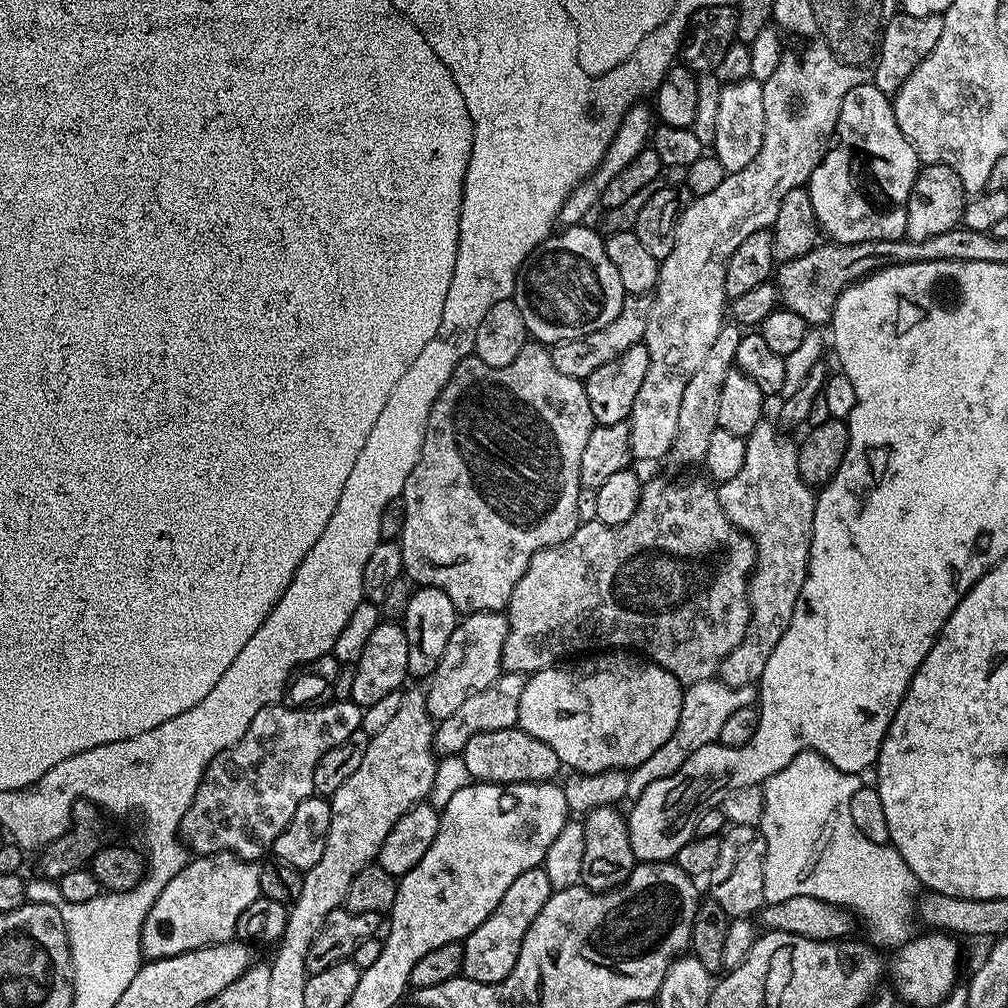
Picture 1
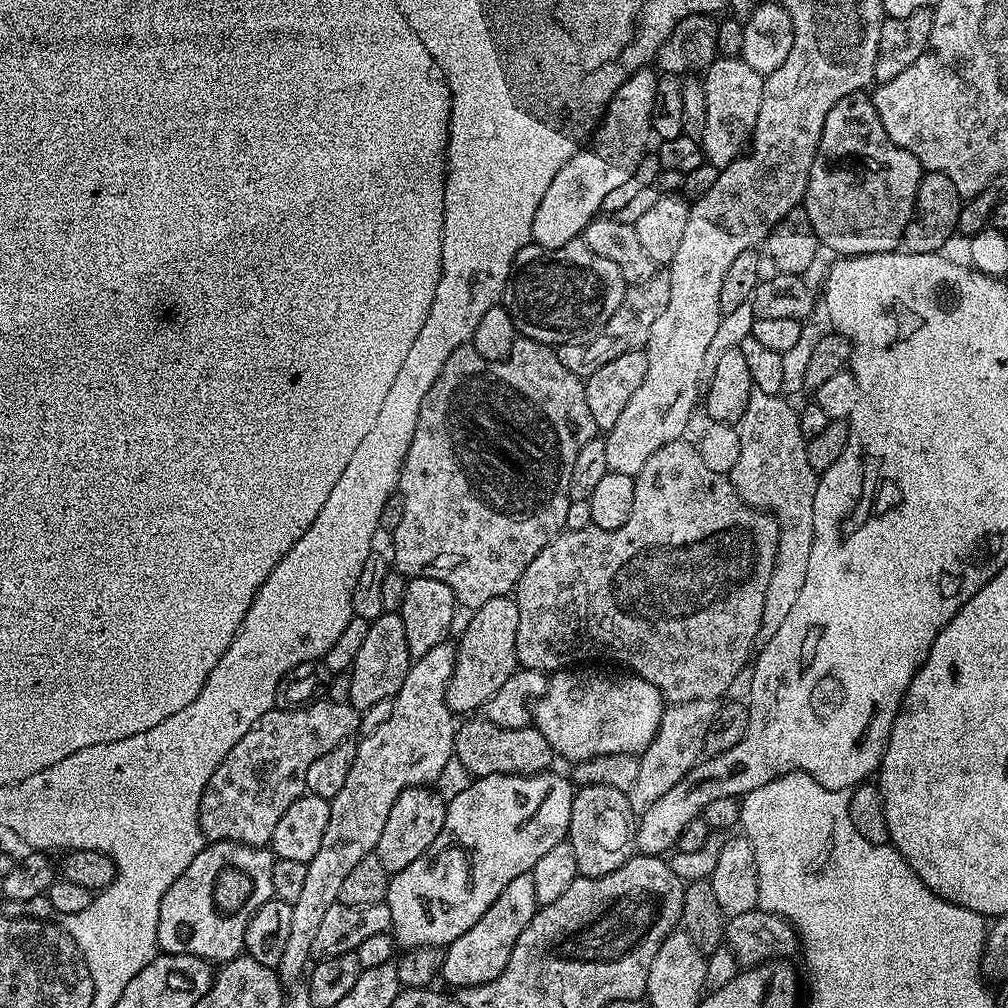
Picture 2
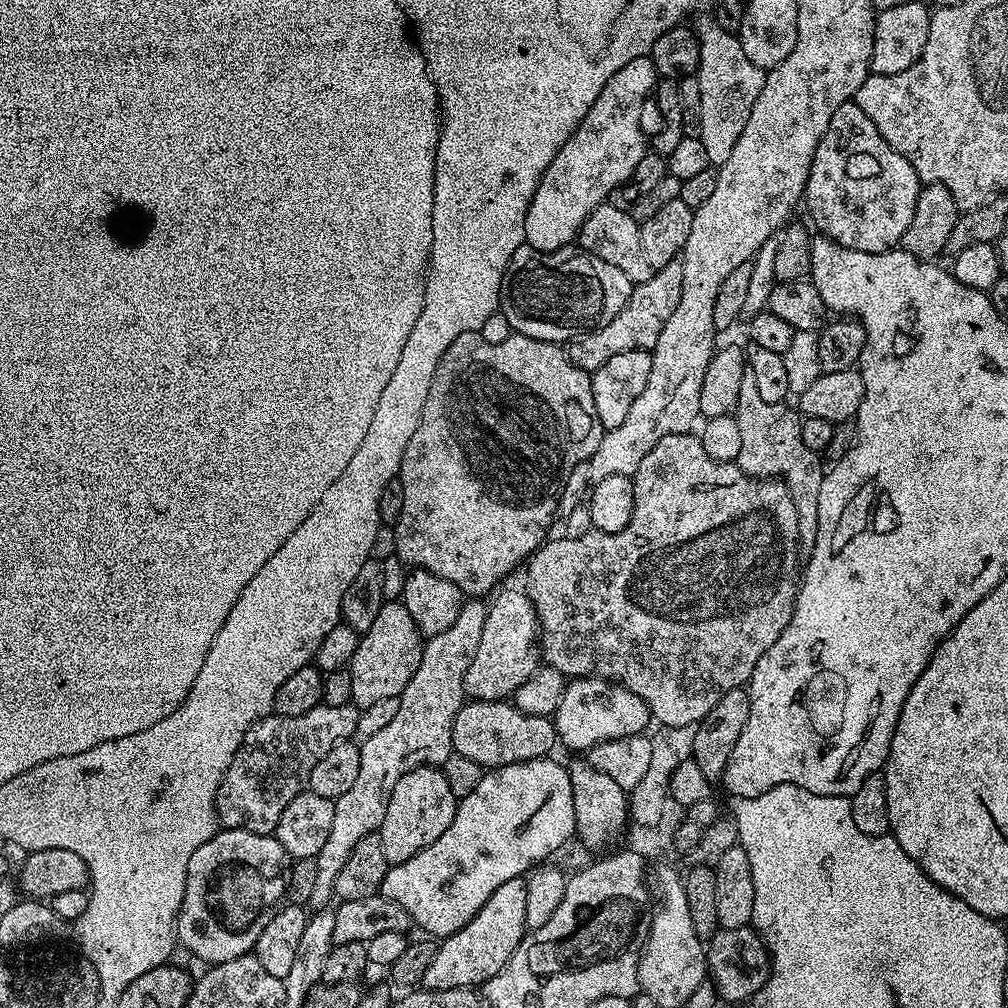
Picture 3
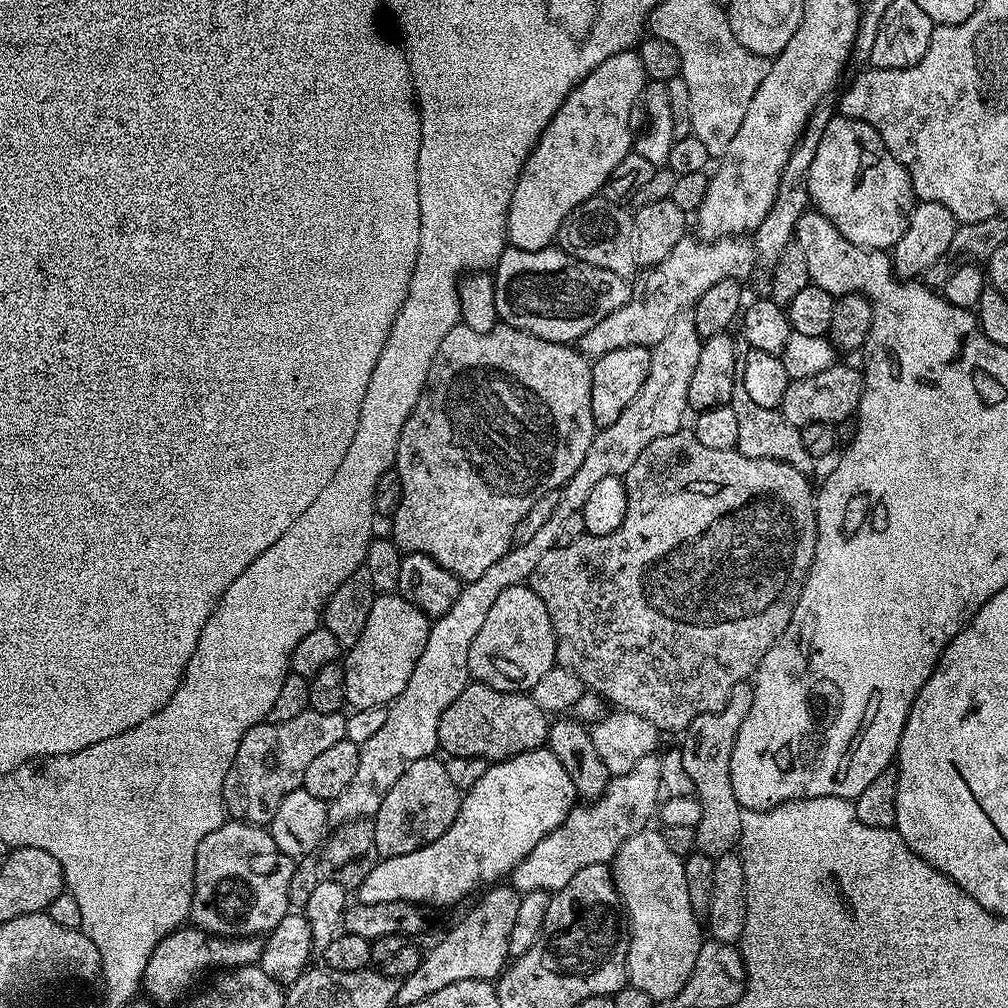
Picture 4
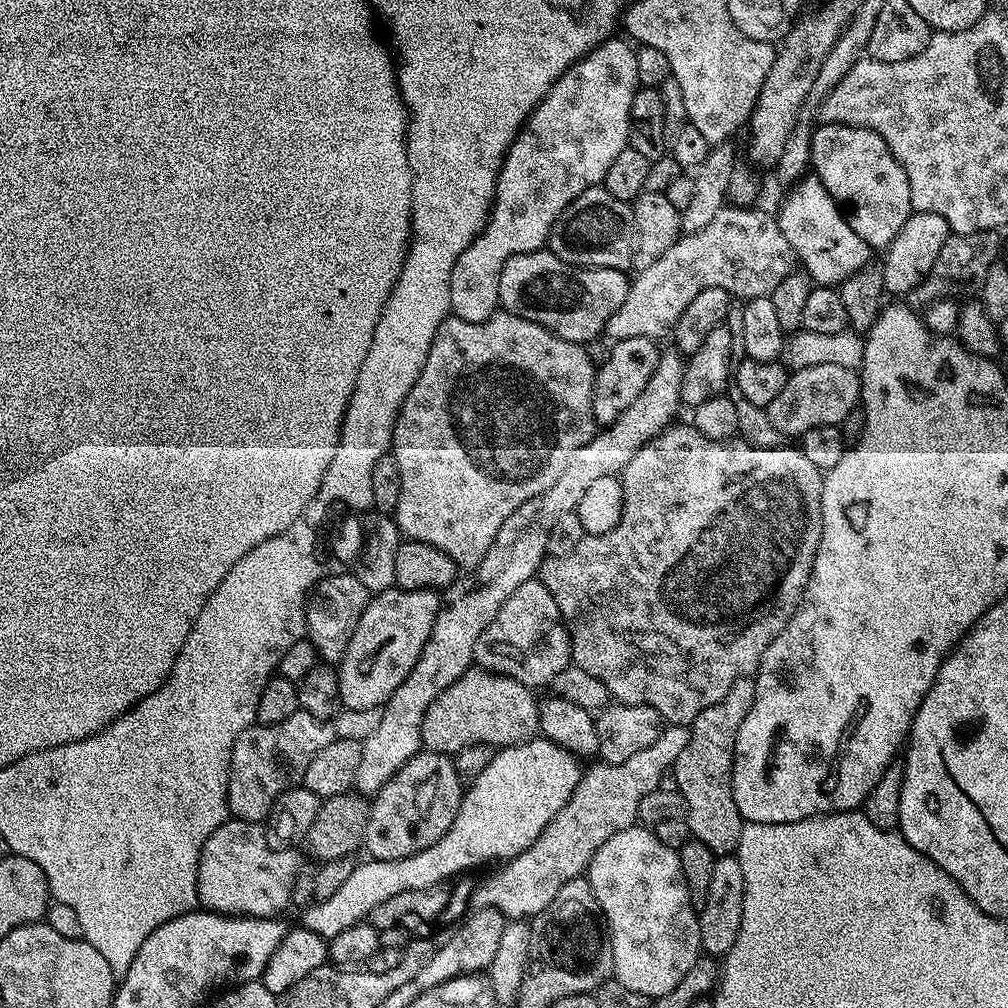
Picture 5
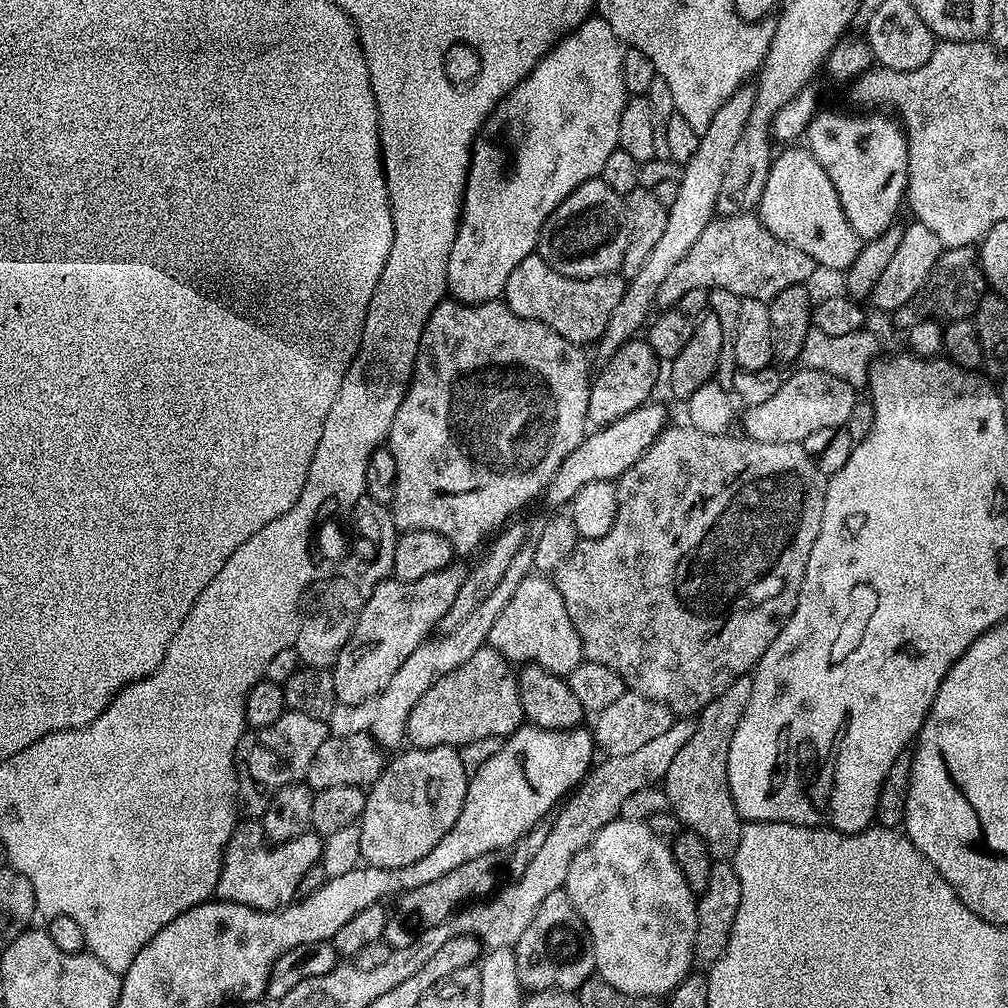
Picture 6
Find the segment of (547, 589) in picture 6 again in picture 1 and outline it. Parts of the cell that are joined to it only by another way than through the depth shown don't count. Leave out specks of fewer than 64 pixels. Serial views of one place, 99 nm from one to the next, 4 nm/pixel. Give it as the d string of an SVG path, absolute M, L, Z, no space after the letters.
M469 612L457 623L454 634L450 634L450 642L446 642L442 662L438 662L426 684L424 696L433 721L450 718L466 698L486 690L486 686L499 678L502 646L506 646L507 633L508 618L504 612Z

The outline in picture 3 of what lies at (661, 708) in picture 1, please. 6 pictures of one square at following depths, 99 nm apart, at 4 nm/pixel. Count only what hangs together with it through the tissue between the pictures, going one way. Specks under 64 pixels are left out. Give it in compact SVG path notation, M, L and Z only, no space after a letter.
M577 676L564 685L554 723L557 741L573 748L576 751L573 753L584 754L598 742L641 735L644 727L650 724L650 717L646 704L618 682L602 680L598 676Z

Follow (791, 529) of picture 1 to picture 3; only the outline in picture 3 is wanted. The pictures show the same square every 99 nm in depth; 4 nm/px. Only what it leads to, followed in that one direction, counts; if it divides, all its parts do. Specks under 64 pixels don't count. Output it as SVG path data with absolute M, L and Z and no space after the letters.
M744 371L734 413L742 437L742 450L735 464L748 476L779 478L787 483L790 498L794 498L794 510L798 510L800 550L810 554L818 530L818 490L822 490L826 468L820 465L821 457L817 453L806 450L800 429L801 417L795 407L788 407L787 403L765 402L758 395L758 386L754 386L754 374Z

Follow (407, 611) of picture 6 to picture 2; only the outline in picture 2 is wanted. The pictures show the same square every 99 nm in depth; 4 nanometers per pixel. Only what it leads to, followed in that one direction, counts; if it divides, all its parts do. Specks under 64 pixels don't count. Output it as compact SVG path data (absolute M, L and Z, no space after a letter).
M385 612L371 621L366 630L366 638L358 650L350 669L350 694L348 703L357 710L374 706L374 702L392 700L402 686L413 657L406 646L406 626L402 626L399 612Z

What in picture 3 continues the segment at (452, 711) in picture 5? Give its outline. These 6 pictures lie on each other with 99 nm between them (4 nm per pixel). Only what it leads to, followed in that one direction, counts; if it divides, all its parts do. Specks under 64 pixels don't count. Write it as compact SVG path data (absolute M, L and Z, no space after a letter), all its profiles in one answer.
M468 700L458 710L452 727L453 753L462 758L470 758L470 762L478 762L478 766L485 770L551 757L552 747L557 747L557 744L556 726L549 717L522 714L516 709L515 703L502 700Z

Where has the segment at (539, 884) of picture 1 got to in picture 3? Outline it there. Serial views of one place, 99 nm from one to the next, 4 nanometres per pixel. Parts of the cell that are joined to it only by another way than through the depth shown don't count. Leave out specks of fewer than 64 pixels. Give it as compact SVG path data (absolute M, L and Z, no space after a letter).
M524 876L510 878L503 886L498 886L490 898L486 898L486 906L462 926L453 936L445 936L439 941L434 962L426 969L422 984L427 990L454 990L455 988L475 989L482 986L506 962L510 962L510 954L518 950L522 938L529 931L526 926L526 879Z

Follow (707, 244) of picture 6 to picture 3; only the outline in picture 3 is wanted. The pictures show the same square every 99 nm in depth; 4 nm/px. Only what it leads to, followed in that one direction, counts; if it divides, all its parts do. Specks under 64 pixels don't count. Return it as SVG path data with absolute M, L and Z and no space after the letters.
M679 259L672 260L666 266L655 269L646 282L633 287L630 298L610 322L606 322L593 332L583 332L567 341L568 356L583 372L594 373L598 366L603 366L614 358L614 354L626 354L630 350L650 350L658 342L658 334L662 334L662 326L666 326L666 318L674 314L674 306L678 306L678 298L682 294L682 266Z

